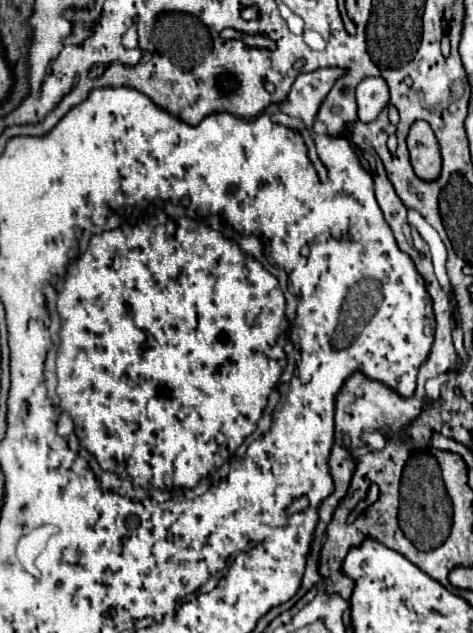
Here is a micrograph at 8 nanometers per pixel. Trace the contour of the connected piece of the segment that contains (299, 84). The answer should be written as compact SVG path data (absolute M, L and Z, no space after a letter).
M323 68L323 70L299 74L291 86L287 102L279 104L281 112L301 120L313 120L317 116L321 102L329 94L331 86L343 74L347 74L345 68Z

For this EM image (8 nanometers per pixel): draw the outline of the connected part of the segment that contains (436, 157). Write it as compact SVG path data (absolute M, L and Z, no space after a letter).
M419 120L411 126L407 136L407 146L415 174L425 182L437 180L441 172L441 154L437 138L427 122Z

